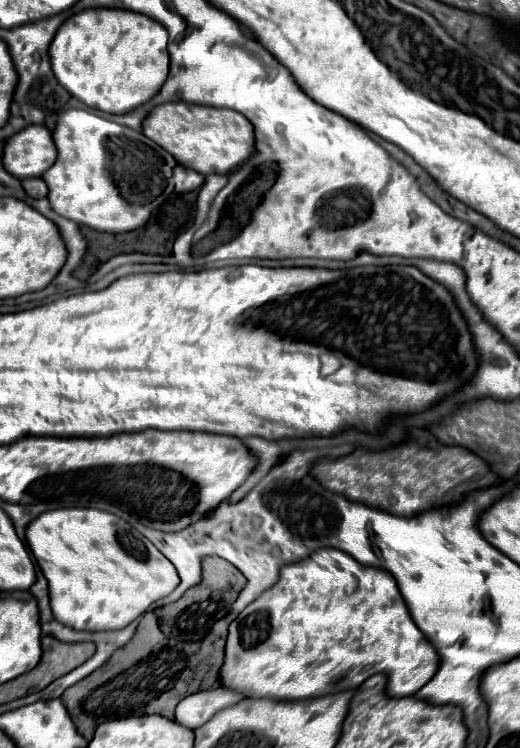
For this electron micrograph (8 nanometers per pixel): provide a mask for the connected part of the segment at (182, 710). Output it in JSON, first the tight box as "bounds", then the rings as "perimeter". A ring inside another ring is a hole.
{"bounds":[175,687,243,729],"perimeter":[[[225,687],[199,691],[195,695],[189,695],[183,699],[175,709],[175,721],[179,725],[185,725],[189,729],[197,729],[203,723],[207,723],[217,711],[241,701],[243,695],[235,695],[235,691],[229,691]]]}

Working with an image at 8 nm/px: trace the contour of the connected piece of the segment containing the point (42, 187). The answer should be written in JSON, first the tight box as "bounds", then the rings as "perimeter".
{"bounds":[23,179,47,197],"perimeter":[[[23,179],[23,189],[27,191],[27,197],[45,197],[47,195],[47,185],[43,183],[43,179]]]}

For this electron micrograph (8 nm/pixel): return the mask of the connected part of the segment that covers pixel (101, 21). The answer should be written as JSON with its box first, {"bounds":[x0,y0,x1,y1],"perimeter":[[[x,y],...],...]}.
{"bounds":[49,9,169,113],"perimeter":[[[85,9],[71,15],[55,33],[49,55],[57,81],[71,97],[103,113],[127,113],[143,105],[161,89],[169,73],[165,27],[127,9]]]}

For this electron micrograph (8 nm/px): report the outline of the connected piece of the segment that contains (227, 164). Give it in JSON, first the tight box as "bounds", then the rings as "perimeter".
{"bounds":[141,101,253,175],"perimeter":[[[183,101],[157,105],[145,117],[141,133],[149,139],[155,139],[155,143],[159,143],[159,147],[163,147],[167,153],[175,155],[175,161],[179,165],[191,167],[201,175],[227,175],[237,165],[241,165],[253,151],[253,125],[241,113],[231,109],[189,105]]]}

